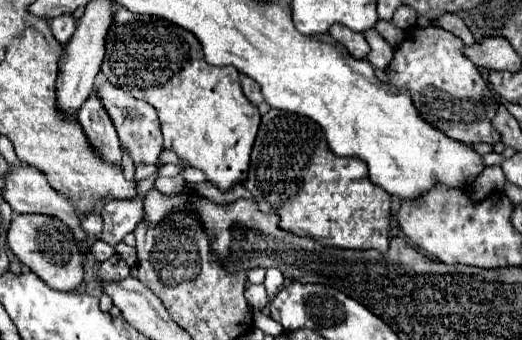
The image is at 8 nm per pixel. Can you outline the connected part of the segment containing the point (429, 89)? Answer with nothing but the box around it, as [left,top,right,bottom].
[386,27,498,145]

